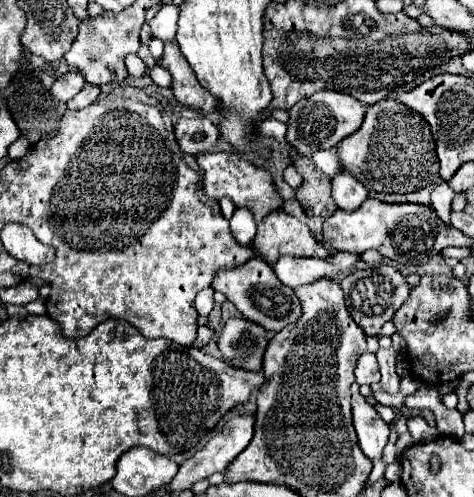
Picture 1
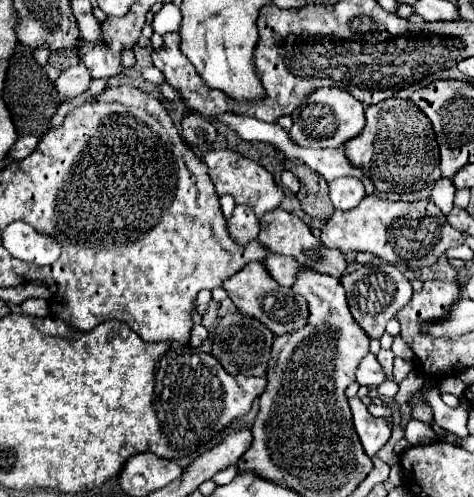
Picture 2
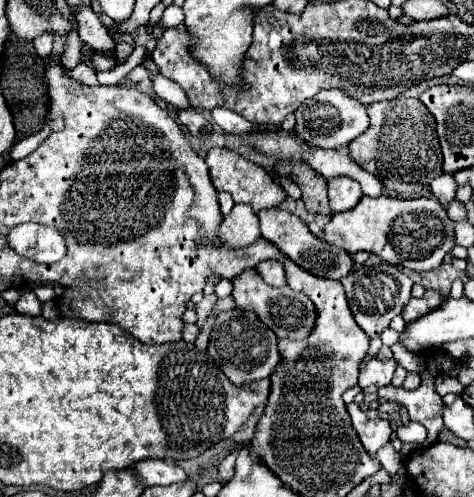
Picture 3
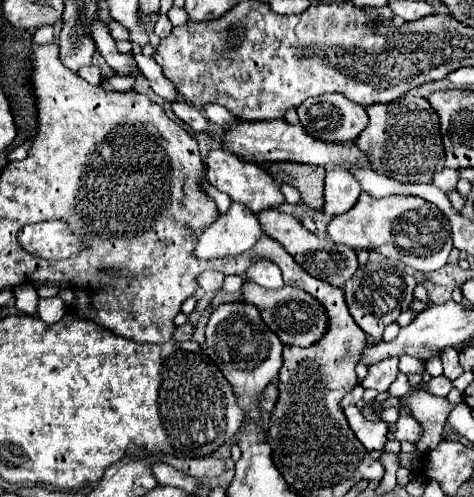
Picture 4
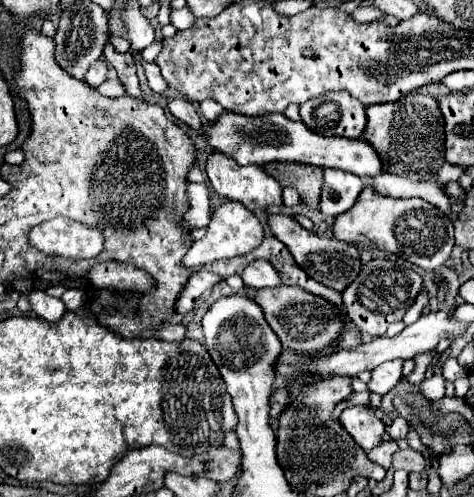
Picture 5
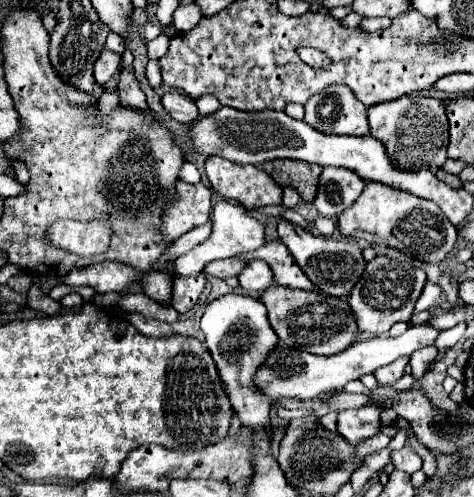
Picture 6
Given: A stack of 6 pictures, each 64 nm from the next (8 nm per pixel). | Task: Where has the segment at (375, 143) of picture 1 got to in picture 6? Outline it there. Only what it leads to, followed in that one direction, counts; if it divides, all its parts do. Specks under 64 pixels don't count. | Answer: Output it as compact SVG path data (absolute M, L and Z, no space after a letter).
M402 96L398 100L380 102L368 108L370 134L388 148L388 156L398 168L440 168L446 162L448 150L448 116L446 102L424 96Z

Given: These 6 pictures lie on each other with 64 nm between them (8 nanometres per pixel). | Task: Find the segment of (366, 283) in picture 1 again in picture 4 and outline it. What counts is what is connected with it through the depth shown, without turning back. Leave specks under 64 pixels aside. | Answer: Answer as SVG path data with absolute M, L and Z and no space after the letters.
M380 260L360 266L356 270L356 276L352 276L352 280L348 280L348 284L344 286L344 296L354 322L374 340L382 340L384 328L396 322L398 316L410 308L416 286L418 280L412 274L408 274L404 264L394 260Z

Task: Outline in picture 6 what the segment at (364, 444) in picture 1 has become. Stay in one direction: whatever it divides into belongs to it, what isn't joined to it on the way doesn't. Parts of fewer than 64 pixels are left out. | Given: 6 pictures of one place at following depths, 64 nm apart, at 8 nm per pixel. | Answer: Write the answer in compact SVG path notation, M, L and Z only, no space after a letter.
M374 406L338 414L338 434L350 444L376 436L380 430L380 410Z

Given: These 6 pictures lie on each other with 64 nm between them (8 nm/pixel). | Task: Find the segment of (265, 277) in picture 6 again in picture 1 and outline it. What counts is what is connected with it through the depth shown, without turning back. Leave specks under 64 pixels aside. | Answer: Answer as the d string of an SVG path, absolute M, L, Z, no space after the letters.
M336 252L330 260L280 256L272 264L272 270L276 272L282 284L296 288L300 284L308 284L318 278L336 278L340 272L354 266L358 260L360 260L358 254L348 254L348 252Z

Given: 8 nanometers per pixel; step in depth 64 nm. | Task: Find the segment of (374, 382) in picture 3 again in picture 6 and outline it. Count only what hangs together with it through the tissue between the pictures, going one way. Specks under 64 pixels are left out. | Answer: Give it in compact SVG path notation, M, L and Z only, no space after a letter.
M404 356L404 358L398 358L398 360L394 360L392 364L388 364L388 366L382 366L382 368L378 368L376 372L374 372L374 376L376 376L376 380L378 380L378 384L380 386L386 386L386 384L392 384L392 382L396 382L402 374L404 374L404 368L406 368L406 364L408 364L408 358Z

